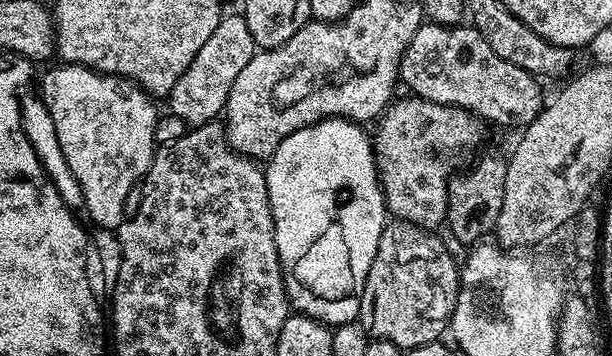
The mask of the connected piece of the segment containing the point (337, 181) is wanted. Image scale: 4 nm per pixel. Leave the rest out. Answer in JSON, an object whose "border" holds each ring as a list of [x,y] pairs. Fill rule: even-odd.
{"border":[[[326,117],[314,125],[305,125],[278,144],[264,169],[286,300],[291,310],[331,327],[348,324],[358,317],[362,288],[378,250],[382,228],[388,224],[376,149],[370,146],[362,129],[365,128],[359,122],[344,117]]]}

